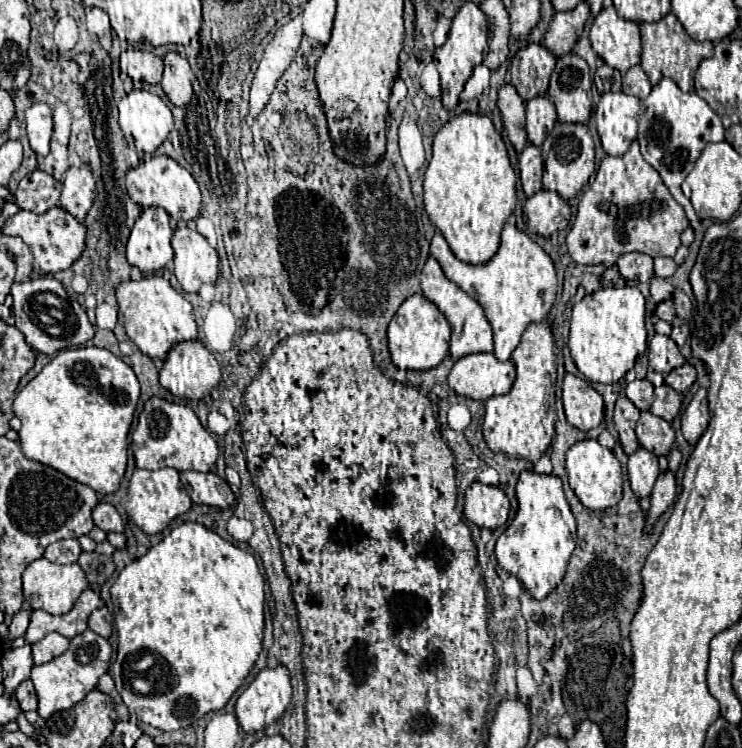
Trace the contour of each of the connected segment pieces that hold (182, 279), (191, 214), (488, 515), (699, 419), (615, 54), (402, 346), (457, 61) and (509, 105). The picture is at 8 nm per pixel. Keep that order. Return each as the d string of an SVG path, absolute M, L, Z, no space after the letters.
M181 223L173 237L171 247L175 251L175 277L187 293L197 293L203 283L215 283L219 275L217 251L207 243L207 239Z
M157 155L151 161L141 161L137 167L129 169L125 175L125 185L129 197L141 207L163 207L171 217L179 221L189 221L199 215L201 209L201 191L193 175L183 169L175 159L167 155Z
M471 483L465 491L465 517L479 527L497 529L509 519L509 499L501 487Z
M699 389L691 399L689 407L681 415L681 431L689 445L695 445L697 439L705 433L709 425L709 407L707 407L707 391Z
M613 7L603 9L591 27L589 33L593 51L621 75L629 67L639 63L641 57L641 37L639 23L619 19Z
M415 293L409 299L405 299L405 303L391 319L387 329L387 339L389 339L391 359L399 369L423 371L439 365L447 357L451 327L435 303L425 299L421 293Z
M463 3L459 13L453 19L453 25L447 33L447 41L435 49L433 53L433 63L437 65L437 71L441 75L441 99L445 109L455 109L459 101L459 93L463 91L465 81L471 77L471 71L475 65L479 65L489 49L489 25L487 17L481 11L477 3Z
M507 83L499 89L497 107L501 109L501 117L503 117L503 125L505 125L509 141L513 143L517 153L521 153L527 143L525 101L521 99L521 95L517 93L517 89L511 83Z

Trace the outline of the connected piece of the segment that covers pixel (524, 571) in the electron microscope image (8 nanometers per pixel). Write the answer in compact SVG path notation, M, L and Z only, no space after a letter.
M521 471L517 487L515 487L515 495L517 495L517 513L513 517L513 521L509 523L509 527L499 535L497 545L495 545L495 557L499 567L503 567L507 573L515 575L529 591L535 599L543 599L547 597L547 593L551 593L551 589L555 589L555 585L563 579L567 561L575 549L577 543L577 533L575 533L575 517L569 511L569 503L563 495L561 489L561 479L557 475L541 475L535 471Z

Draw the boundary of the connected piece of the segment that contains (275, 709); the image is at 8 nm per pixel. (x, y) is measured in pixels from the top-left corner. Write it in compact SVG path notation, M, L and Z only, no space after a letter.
M285 665L265 667L257 673L251 685L239 695L235 715L239 725L247 731L265 729L279 719L291 701L291 673Z

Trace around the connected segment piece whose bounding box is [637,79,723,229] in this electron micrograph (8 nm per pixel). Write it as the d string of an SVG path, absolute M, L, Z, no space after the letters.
M663 79L659 81L659 85L653 87L651 95L641 101L637 141L641 145L643 159L659 173L671 195L687 211L691 225L697 229L701 221L697 219L689 199L683 195L681 183L693 169L693 163L701 155L703 147L711 141L723 141L721 119L697 93L683 93L671 79Z

